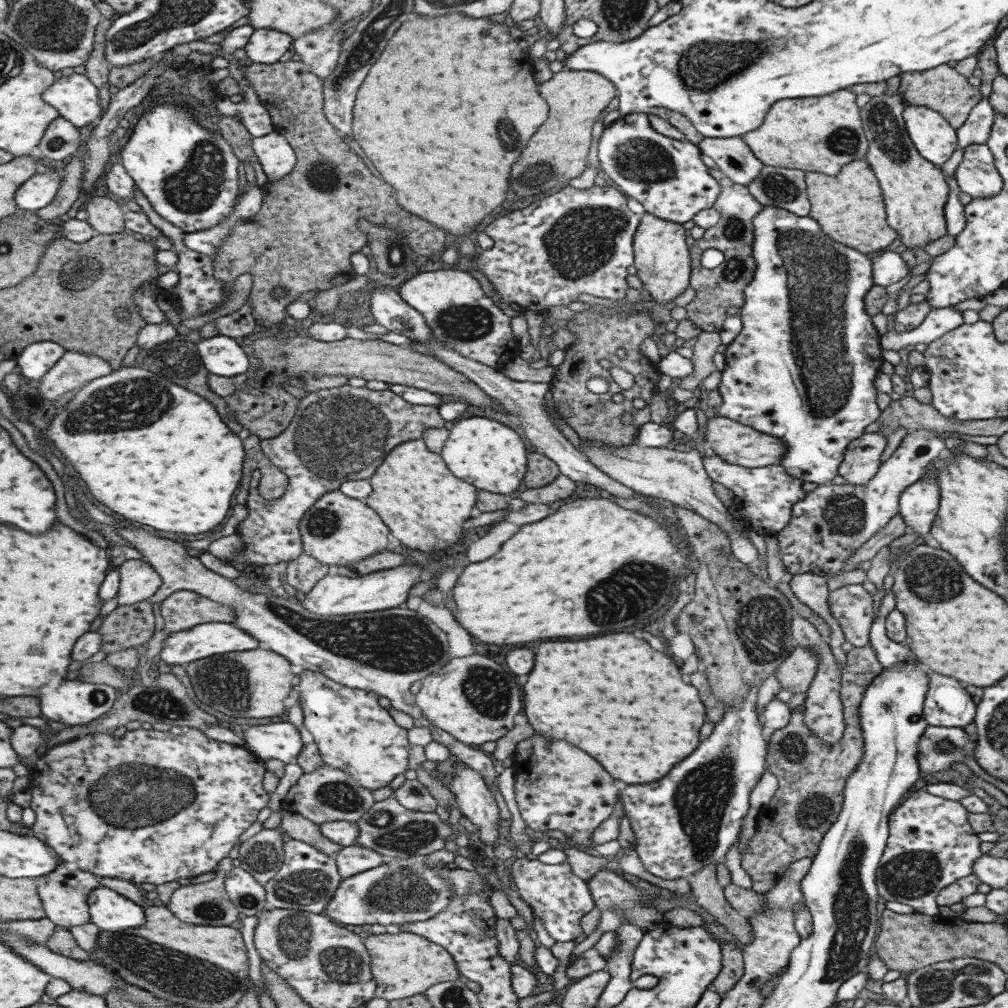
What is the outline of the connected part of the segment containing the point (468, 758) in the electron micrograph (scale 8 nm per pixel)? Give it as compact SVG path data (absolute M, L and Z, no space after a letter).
M430 727L430 736L433 742L445 746L451 756L457 757L461 763L476 771L482 777L488 790L493 787L493 782L498 776L484 751L455 740L451 735L437 727Z

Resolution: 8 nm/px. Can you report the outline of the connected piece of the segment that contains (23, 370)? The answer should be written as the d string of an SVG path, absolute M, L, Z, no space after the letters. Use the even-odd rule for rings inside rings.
M53 341L36 342L17 358L17 372L33 380L42 378L65 356L67 350Z

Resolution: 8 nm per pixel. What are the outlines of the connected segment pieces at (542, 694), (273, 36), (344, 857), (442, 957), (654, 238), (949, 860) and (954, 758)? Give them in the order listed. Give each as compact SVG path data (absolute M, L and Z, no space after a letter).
M619 632L619 634L609 634L609 636L599 636L599 638L591 638L591 640L579 640L579 642L543 642L537 646L535 656L533 656L533 668L525 678L525 684L521 688L523 694L523 712L527 716L527 722L531 724L533 732L547 738L547 740L565 740L573 746L577 746L579 750L585 750L591 758L595 758L607 772L611 778L621 780L625 784L645 784L645 782L653 782L663 778L673 764L677 764L681 758L685 758L687 754L691 754L695 750L695 746L699 744L699 728L703 724L703 706L699 702L697 690L689 684L683 684L679 678L679 670L677 666L671 662L671 658L667 658L661 652L655 652L647 646L647 642L633 638L627 632Z
M253 29L243 50L252 63L271 64L289 50L291 42L288 34L271 29Z
M355 845L341 848L333 857L342 879L365 872L365 870L379 866L387 861L384 856L381 856L373 849Z
M389 930L383 934L368 934L362 938L370 958L370 969L375 981L374 998L397 1000L418 995L433 984L457 980L459 971L451 955L438 944L411 932Z
M643 213L632 239L633 266L635 275L641 281L642 290L657 304L665 304L683 294L690 286L689 249L685 244L687 231L681 224L663 221Z
M917 786L915 789L912 789L911 792L905 796L905 798L903 798L893 812L889 813L888 828L887 841L876 868L877 894L886 901L893 900L893 902L899 902L899 904L907 904L907 906L911 906L911 908L913 908L915 913L924 914L925 916L935 914L936 902L934 901L934 898L937 896L937 893L948 884L951 884L964 876L972 874L973 861L976 861L978 856L982 854L981 851L979 851L980 841L978 836L969 827L969 822L967 822L967 811L957 801L945 800L945 798L941 798L940 796L933 796L932 794L925 792L923 788Z
M928 725L916 744L919 774L921 777L934 775L948 770L953 763L963 763L965 757L973 757L975 745L975 741L971 740L961 728Z

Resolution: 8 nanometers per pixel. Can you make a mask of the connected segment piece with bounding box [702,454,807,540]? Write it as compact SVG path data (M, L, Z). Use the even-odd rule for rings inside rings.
M710 454L709 457L703 457L702 465L712 482L722 484L734 496L735 502L741 506L743 512L739 521L744 523L750 534L757 540L765 535L776 536L780 533L780 530L788 525L791 506L807 496L807 493L801 490L803 482L789 476L779 464L745 468L725 462L717 455Z

